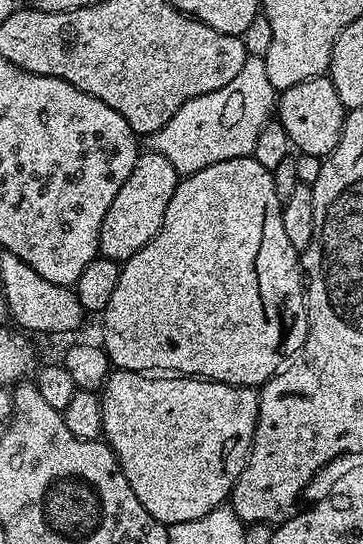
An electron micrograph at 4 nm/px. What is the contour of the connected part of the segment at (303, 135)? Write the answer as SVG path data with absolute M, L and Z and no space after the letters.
M330 77L310 78L301 84L293 84L293 88L282 91L277 98L277 121L285 128L292 147L300 154L312 154L318 158L331 153L343 131L345 111L341 100L337 97L337 88L333 88Z

